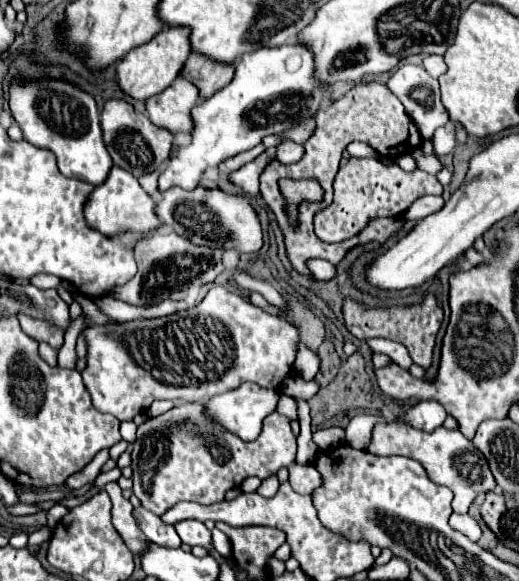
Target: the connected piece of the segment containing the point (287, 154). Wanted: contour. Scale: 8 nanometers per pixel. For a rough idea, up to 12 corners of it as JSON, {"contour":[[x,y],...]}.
{"contour":[[283,138],[277,144],[277,160],[293,164],[301,160],[303,146]]}

